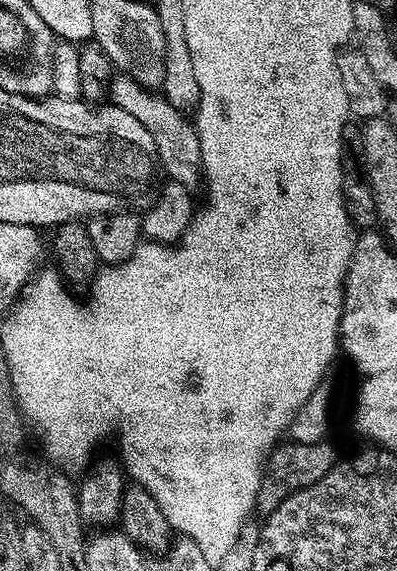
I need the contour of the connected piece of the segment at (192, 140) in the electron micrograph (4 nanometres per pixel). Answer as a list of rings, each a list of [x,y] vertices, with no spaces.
[[[123,74],[117,75],[112,81],[110,100],[115,107],[126,110],[126,114],[134,114],[146,130],[150,130],[150,138],[154,138],[156,155],[159,163],[169,172],[175,183],[189,190],[201,187],[204,163],[202,162],[200,143],[196,137],[196,129],[191,123],[186,124],[185,115],[168,101],[163,94],[153,94],[140,87],[136,81]]]

